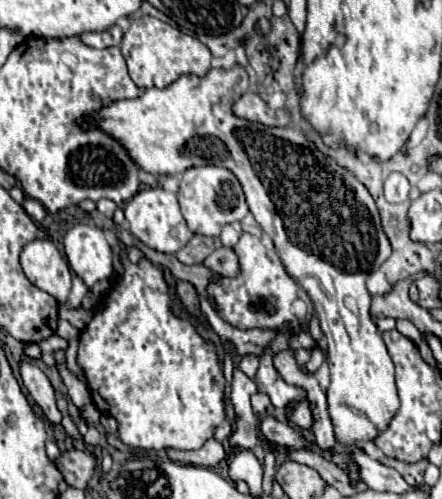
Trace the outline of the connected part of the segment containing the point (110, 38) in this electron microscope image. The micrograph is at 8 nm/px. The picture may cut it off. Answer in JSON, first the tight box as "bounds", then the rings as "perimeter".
{"bounds":[81,25,123,49],"perimeter":[[[113,25],[111,29],[101,31],[101,33],[83,33],[81,35],[83,43],[89,47],[95,47],[95,49],[107,49],[107,47],[119,45],[121,37],[123,37],[123,31],[119,25]]]}

